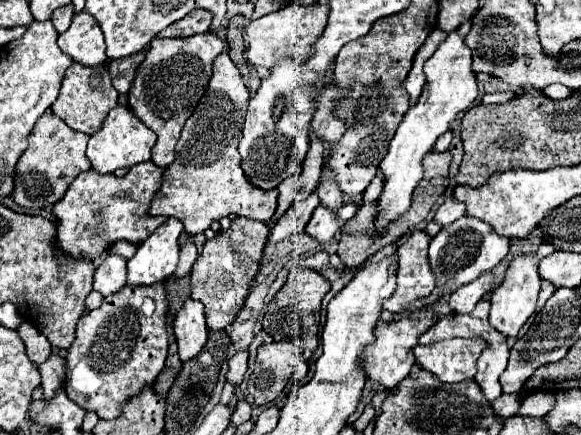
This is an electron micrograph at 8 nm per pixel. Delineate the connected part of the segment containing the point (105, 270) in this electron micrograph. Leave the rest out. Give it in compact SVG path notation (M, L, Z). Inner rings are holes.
M109 254L105 258L105 262L95 270L95 282L93 288L97 292L101 292L103 296L109 296L113 292L119 292L125 286L127 280L127 266L125 266L125 258L117 256L117 254Z

